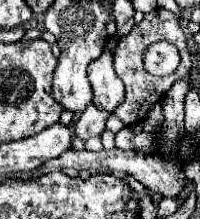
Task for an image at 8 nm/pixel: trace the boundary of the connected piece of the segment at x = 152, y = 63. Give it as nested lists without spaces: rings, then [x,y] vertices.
[[[158,42],[156,46],[150,46],[144,54],[144,68],[156,76],[172,74],[178,68],[178,64],[180,64],[180,54],[168,42]]]

